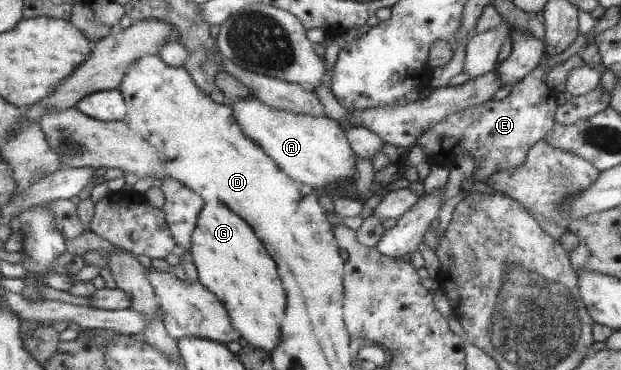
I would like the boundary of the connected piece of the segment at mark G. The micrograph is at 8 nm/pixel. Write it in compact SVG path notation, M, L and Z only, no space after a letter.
M219 200L207 202L192 235L191 260L198 269L198 281L212 291L229 310L233 325L251 345L272 353L280 345L282 323L286 317L288 292L279 267L252 224Z

